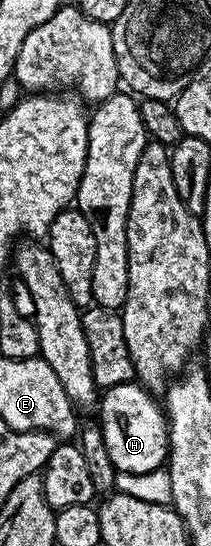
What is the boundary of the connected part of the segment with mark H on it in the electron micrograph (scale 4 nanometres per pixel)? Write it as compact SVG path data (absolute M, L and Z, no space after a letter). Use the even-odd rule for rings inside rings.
M140 382L124 383L108 388L100 396L99 408L101 407L101 419L99 426L103 433L103 441L107 445L107 453L111 453L111 461L116 465L118 472L129 475L149 475L157 466L166 462L169 454L169 425L167 416L157 403L149 395Z

